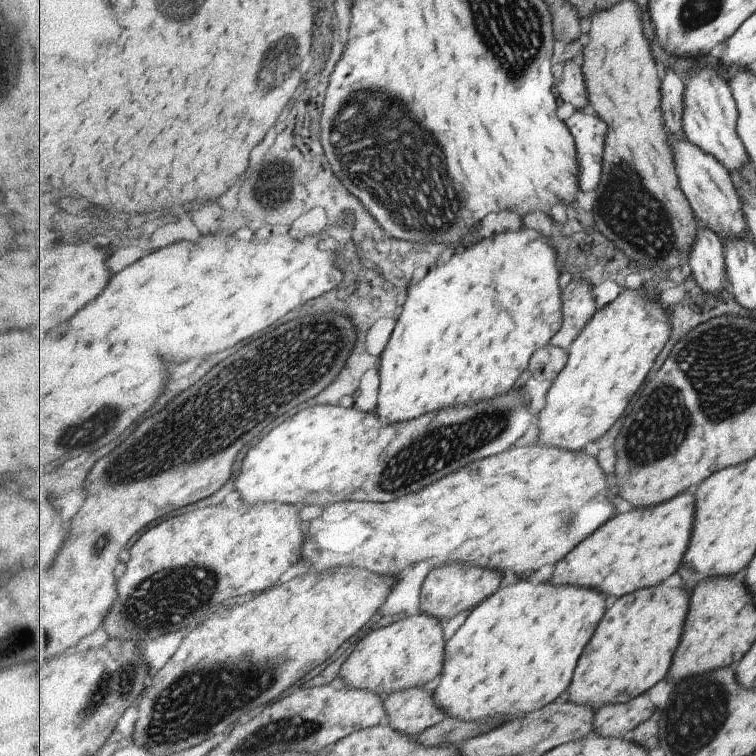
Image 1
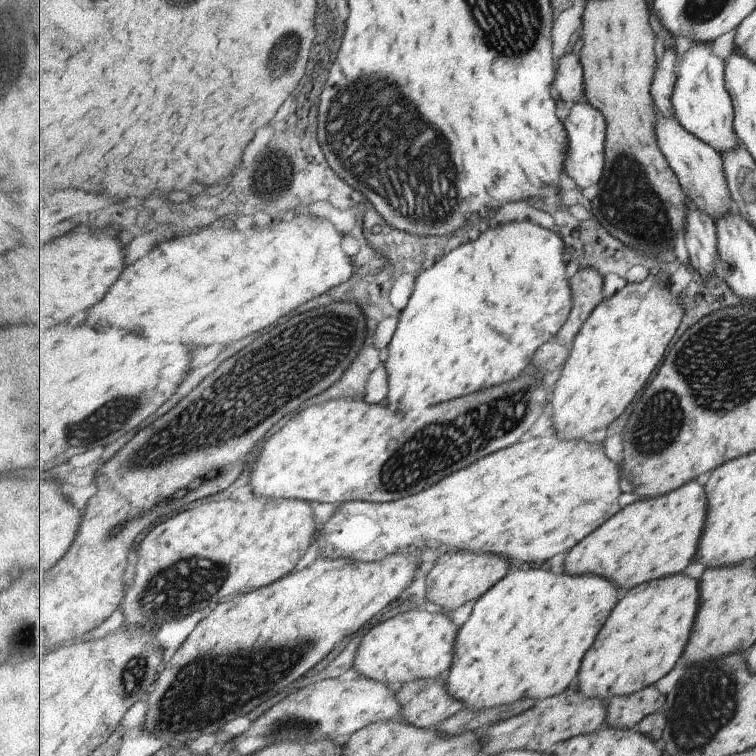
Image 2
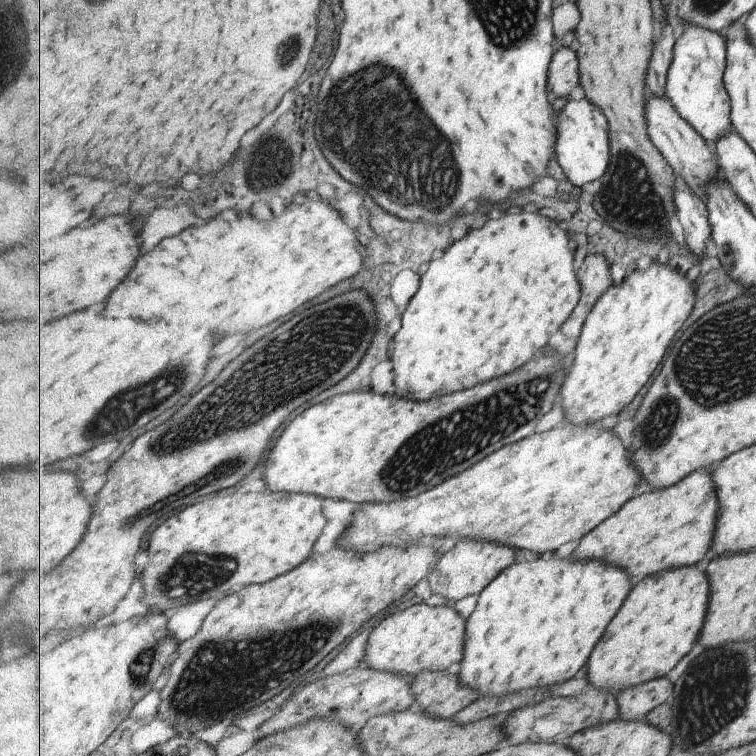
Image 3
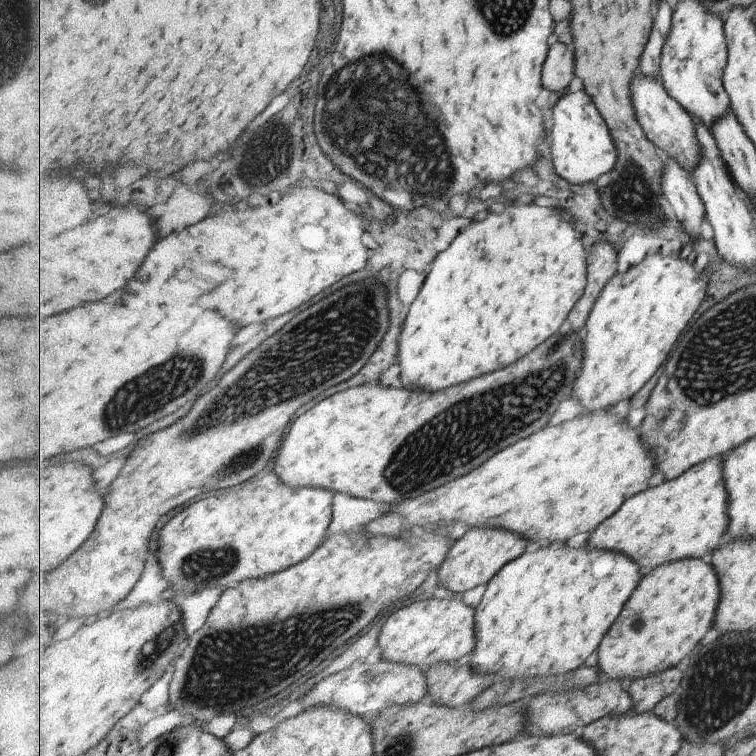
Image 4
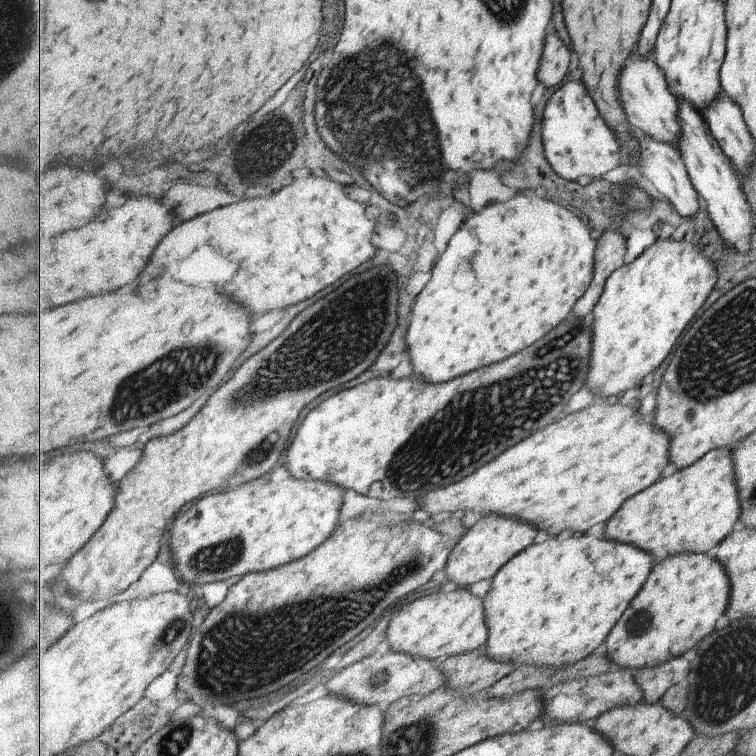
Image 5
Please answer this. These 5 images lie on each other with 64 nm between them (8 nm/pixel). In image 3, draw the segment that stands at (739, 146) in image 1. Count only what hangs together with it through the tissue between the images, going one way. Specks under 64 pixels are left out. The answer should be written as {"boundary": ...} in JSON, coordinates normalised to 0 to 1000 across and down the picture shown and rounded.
{"boundary":[[[917,29],[903,32],[903,44],[893,57],[893,77],[882,101],[882,128],[888,131],[896,148],[906,155],[906,161],[933,181],[935,188],[946,190],[970,172],[968,128],[958,110],[958,98],[963,85],[963,57],[956,46]]]}

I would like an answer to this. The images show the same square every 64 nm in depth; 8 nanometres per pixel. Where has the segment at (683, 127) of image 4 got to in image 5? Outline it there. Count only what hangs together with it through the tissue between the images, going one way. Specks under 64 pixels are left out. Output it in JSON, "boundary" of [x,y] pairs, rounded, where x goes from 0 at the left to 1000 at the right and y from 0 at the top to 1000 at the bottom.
{"boundary":[[[844,69],[835,71],[827,90],[819,98],[819,124],[821,124],[821,140],[829,151],[829,159],[851,177],[864,180],[866,185],[874,185],[880,190],[888,190],[898,198],[898,132],[894,124],[885,116],[880,95],[872,90],[864,77],[851,77]]]}

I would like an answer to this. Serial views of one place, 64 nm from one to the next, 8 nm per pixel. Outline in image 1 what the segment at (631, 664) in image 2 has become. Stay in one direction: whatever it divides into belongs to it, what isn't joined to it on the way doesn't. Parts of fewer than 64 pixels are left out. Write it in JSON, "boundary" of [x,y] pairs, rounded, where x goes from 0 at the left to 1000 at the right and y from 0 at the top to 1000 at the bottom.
{"boundary":[[[885,765],[866,778],[810,795],[763,878],[753,907],[753,926],[786,938],[803,931],[829,931],[880,898],[901,853],[914,788],[903,767]]]}

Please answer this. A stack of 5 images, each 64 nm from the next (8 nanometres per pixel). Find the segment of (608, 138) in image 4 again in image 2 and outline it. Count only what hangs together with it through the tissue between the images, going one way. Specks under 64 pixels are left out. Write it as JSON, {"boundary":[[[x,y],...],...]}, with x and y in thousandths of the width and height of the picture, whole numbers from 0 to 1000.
{"boundary":[[[762,135],[754,143],[754,149],[746,157],[746,164],[750,180],[753,180],[750,212],[747,212],[750,231],[770,250],[784,246],[784,243],[791,246],[799,231],[804,160],[782,136]]]}

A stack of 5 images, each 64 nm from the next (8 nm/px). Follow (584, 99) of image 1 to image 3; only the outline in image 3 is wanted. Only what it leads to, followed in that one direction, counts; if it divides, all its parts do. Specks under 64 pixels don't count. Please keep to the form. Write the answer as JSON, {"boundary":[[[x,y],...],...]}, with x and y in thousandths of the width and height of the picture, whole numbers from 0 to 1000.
{"boundary":[[[755,63],[735,66],[726,87],[726,120],[731,127],[753,127],[754,122],[769,110],[765,70]]]}

